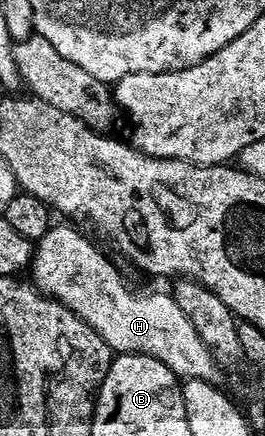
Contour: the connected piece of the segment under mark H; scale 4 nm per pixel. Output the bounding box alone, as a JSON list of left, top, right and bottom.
[29,226,219,381]

